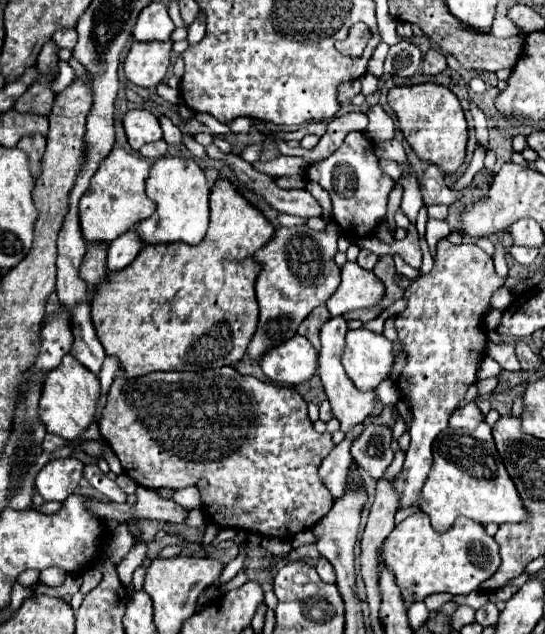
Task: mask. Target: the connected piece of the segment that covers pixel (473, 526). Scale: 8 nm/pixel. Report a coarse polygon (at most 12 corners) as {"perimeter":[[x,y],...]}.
{"perimeter":[[414,512],[382,548],[408,610],[470,594],[500,564],[482,524]]}

